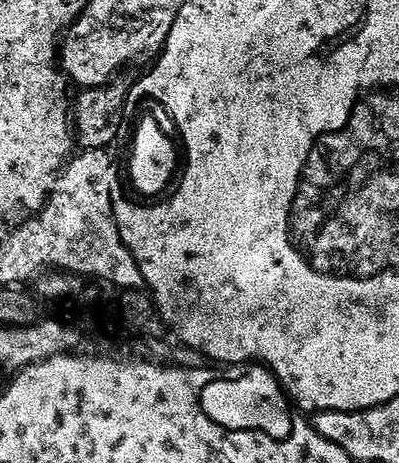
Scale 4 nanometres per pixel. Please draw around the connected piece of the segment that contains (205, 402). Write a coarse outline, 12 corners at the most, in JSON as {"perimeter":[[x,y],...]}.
{"perimeter":[[255,363],[210,378],[204,414],[229,430],[289,437],[295,419],[280,381]]}

